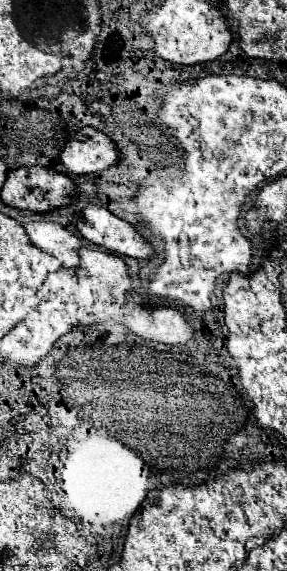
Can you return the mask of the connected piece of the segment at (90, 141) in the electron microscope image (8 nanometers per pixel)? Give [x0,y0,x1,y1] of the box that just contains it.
[61,127,119,175]

